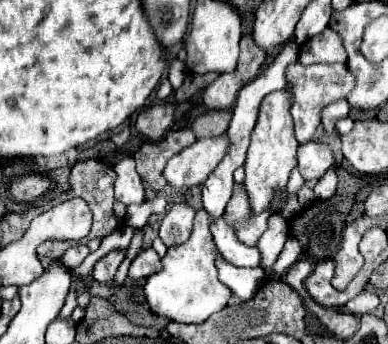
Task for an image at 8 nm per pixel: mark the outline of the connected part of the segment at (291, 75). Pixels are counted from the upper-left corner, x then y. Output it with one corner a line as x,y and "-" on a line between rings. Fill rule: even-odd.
292,63
288,67
288,79
294,85
294,103
292,103
292,119
294,119
294,133
298,143
306,143
314,137
316,129
320,127
322,111
334,101
348,99
348,93
356,85
356,77
352,75
348,63
334,63
334,65
300,65

